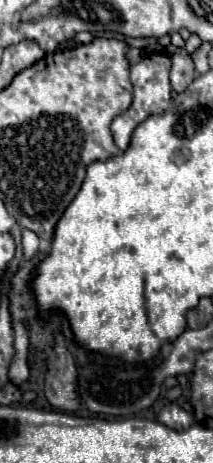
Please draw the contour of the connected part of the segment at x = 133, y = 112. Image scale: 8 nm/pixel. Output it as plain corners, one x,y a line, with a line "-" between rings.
165,51
146,54
140,62
136,62
130,68
130,80
134,84
134,100
132,100
132,106
122,116
118,116
112,122
114,140
116,140
116,144
118,144
120,150
126,150
128,148
128,142
130,142
130,136
132,136
134,126
138,126
140,122
144,122
152,114
166,112
172,106
172,86
170,85
170,78
168,78
170,69
171,59
168,58
168,54

